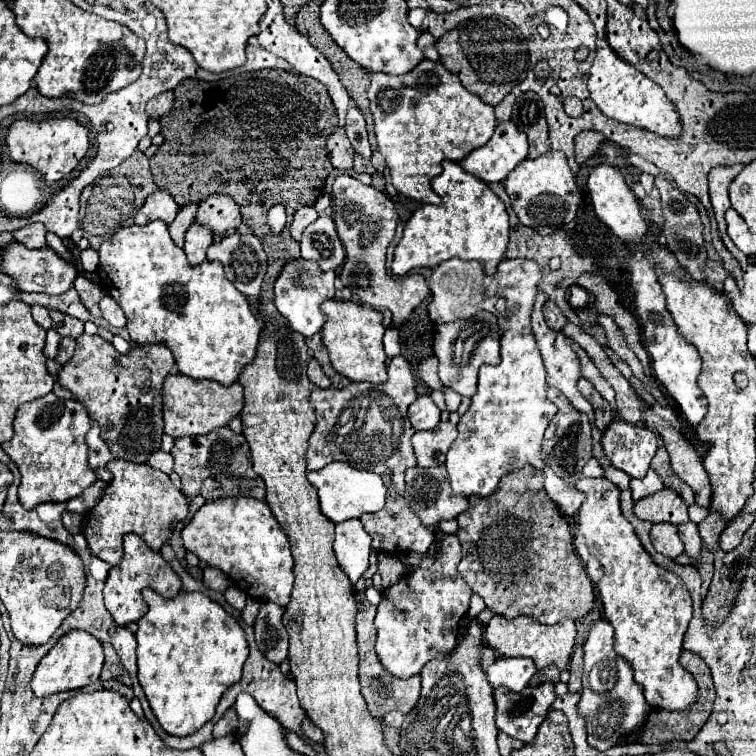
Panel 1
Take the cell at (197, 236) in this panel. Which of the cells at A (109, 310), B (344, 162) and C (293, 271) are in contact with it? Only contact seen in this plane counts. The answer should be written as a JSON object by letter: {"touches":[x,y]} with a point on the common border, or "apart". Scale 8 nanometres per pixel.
{"A":"apart","B":"apart","C":"apart"}

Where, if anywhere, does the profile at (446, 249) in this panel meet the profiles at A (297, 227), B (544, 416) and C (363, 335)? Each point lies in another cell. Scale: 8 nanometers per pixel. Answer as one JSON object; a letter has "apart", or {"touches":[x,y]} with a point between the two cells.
{"A":"apart","B":{"touches":[471,260]},"C":"apart"}

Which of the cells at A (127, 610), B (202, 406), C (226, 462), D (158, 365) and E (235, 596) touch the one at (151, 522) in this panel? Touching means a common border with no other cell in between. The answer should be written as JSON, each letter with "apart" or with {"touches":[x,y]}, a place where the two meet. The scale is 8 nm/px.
{"A":{"touches":[138,536]},"B":"apart","C":{"touches":[183,494]},"D":{"touches":[129,461]},"E":"apart"}

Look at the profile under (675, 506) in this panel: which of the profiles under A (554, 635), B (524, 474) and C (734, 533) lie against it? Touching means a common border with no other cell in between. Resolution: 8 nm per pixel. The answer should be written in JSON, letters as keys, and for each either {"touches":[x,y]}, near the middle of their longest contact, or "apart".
{"A":"apart","B":"apart","C":"apart"}

